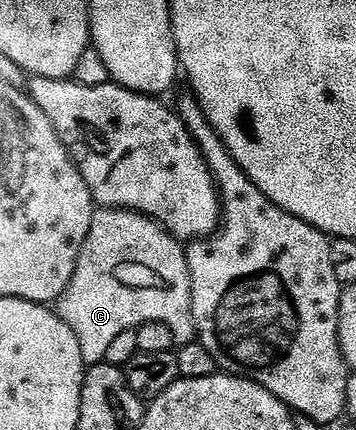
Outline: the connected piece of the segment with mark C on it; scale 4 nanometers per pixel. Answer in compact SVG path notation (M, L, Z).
M96 209L89 236L79 253L73 280L57 303L61 320L69 324L88 367L100 365L109 344L121 332L150 322L169 324L176 343L194 343L191 277L184 243L159 223L134 210Z

